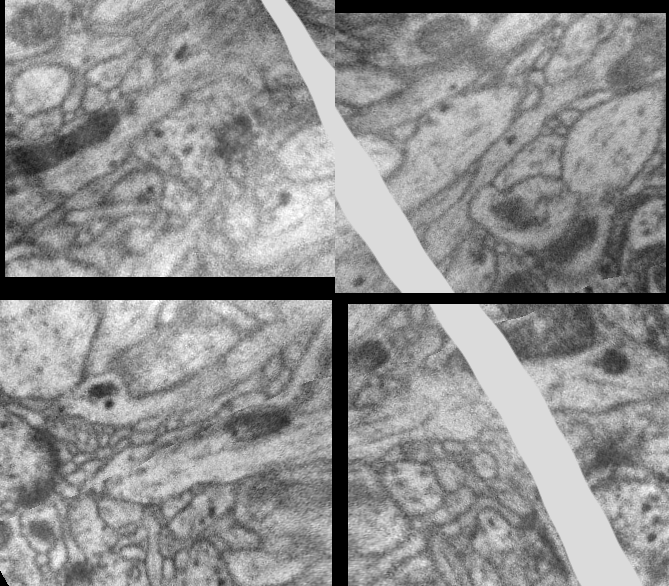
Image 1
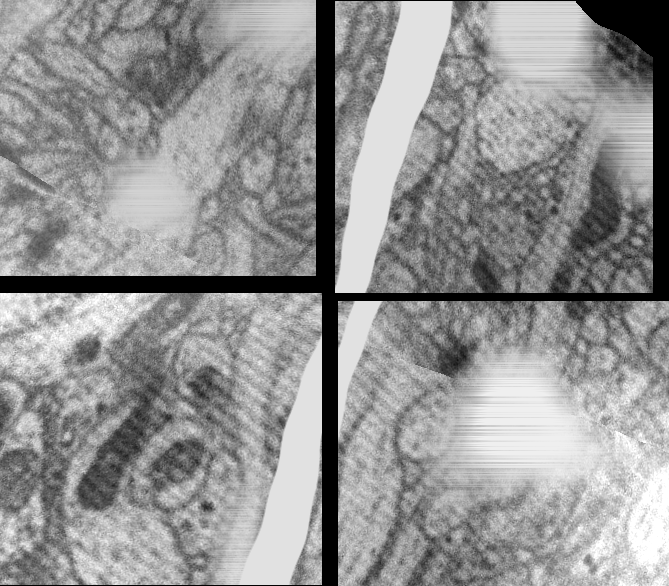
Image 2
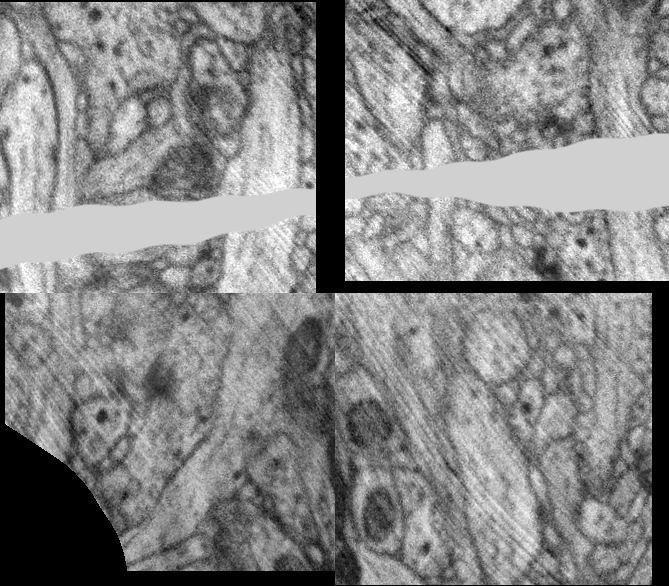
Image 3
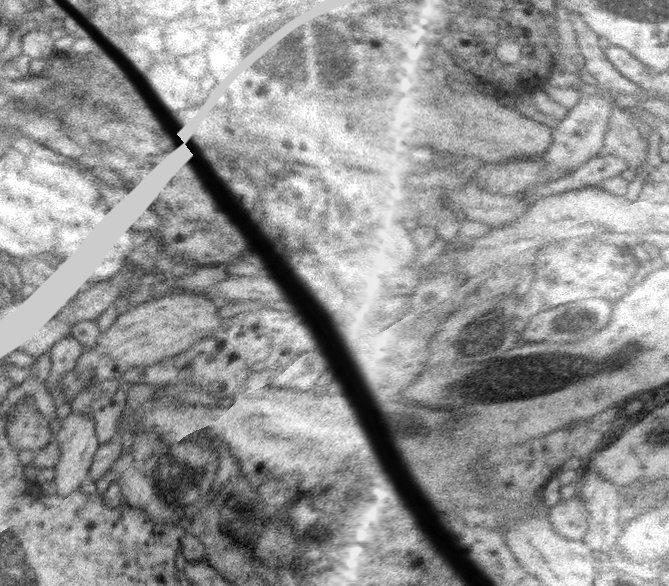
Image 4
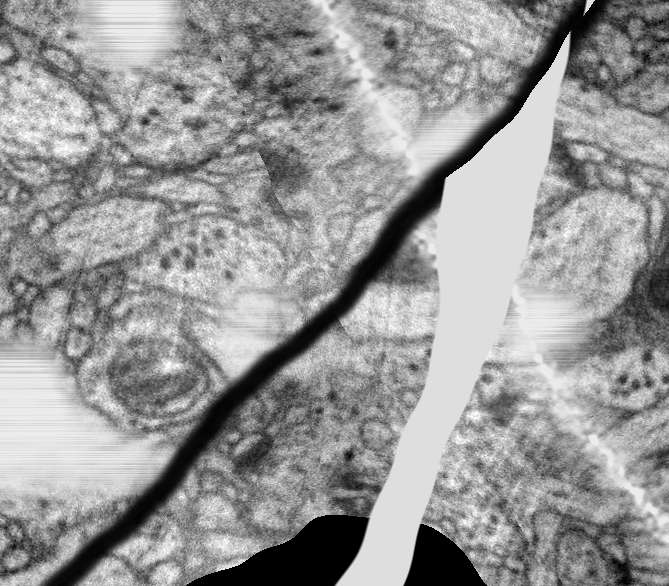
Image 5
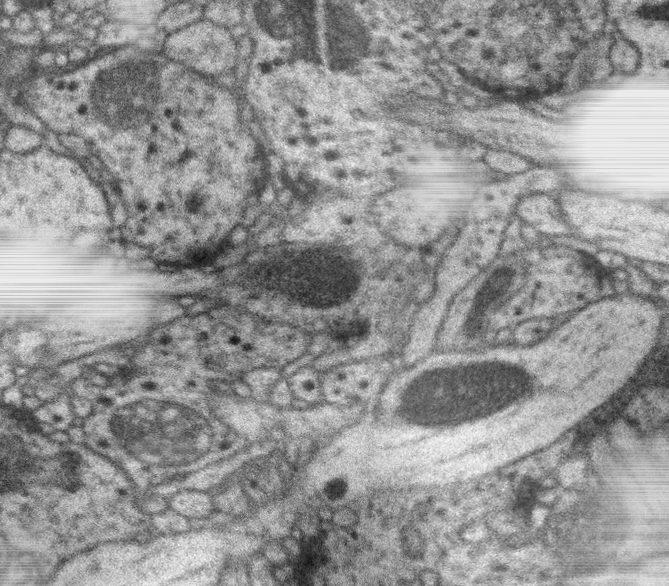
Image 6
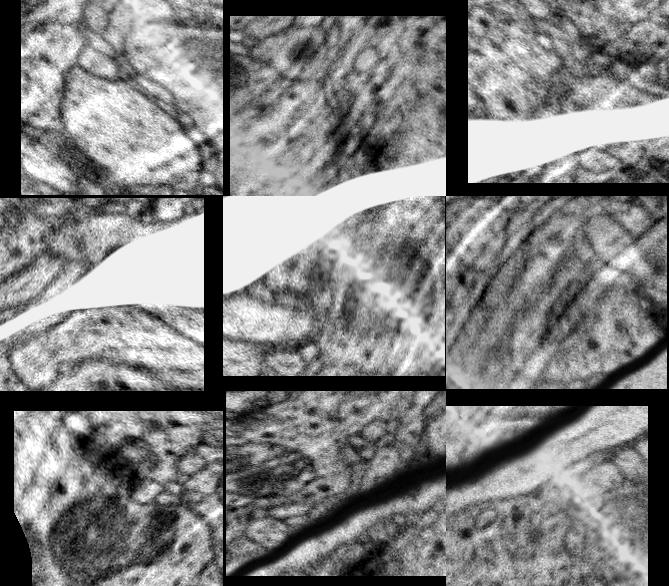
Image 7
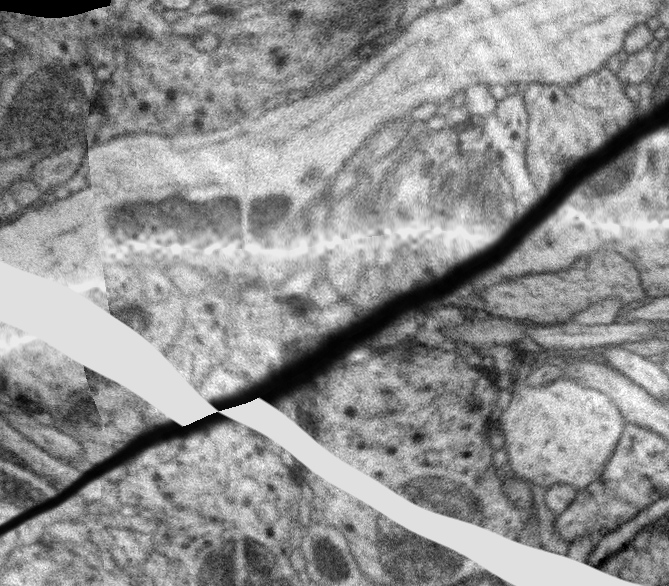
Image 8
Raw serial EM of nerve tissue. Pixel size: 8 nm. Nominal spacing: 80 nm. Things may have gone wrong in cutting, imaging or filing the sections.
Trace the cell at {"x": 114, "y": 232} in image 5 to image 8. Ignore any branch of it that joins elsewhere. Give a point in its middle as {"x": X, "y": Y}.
{"x": 546, "y": 298}

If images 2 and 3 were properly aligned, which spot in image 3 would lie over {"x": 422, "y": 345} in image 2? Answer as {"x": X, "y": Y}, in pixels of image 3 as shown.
{"x": 516, "y": 269}

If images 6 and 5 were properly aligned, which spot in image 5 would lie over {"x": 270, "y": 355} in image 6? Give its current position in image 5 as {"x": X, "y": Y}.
{"x": 256, "y": 276}

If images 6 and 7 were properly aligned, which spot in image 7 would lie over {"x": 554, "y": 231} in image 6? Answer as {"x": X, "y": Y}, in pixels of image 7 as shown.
{"x": 614, "y": 259}

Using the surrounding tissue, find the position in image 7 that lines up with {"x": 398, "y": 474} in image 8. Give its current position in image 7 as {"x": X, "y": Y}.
{"x": 250, "y": 126}

